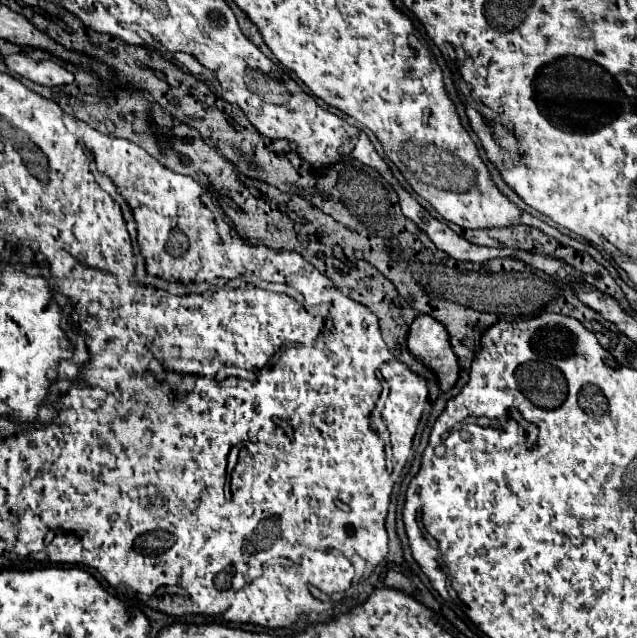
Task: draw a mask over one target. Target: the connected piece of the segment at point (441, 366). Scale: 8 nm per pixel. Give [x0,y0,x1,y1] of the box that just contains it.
[408,315,460,393]

